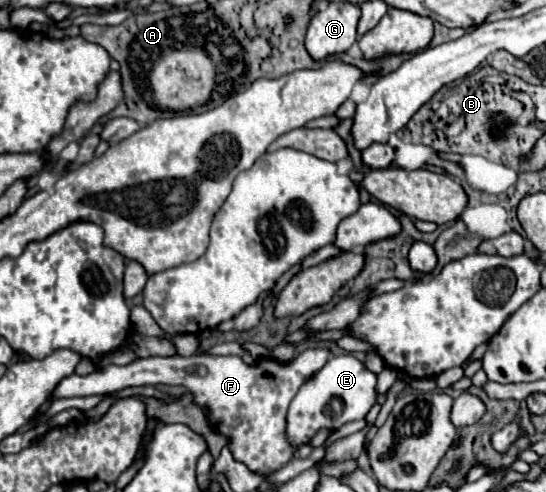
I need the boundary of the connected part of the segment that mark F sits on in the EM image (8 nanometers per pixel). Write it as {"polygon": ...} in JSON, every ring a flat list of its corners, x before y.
{"polygon":[[306,349,288,363,278,363,276,359,264,359,258,365,244,365,240,357,220,357,220,355,192,355,192,357,138,357,128,365,108,365,96,369,90,375,68,375,62,379,50,399,64,397,88,397,106,395,126,387,144,385,184,385,192,391,194,401,200,407,210,409,210,419,218,425,222,435,230,437,232,455,246,463,252,471,272,471,284,467,294,453,294,447,286,441,286,411,298,387,306,377,314,375,328,361,326,349]]}

